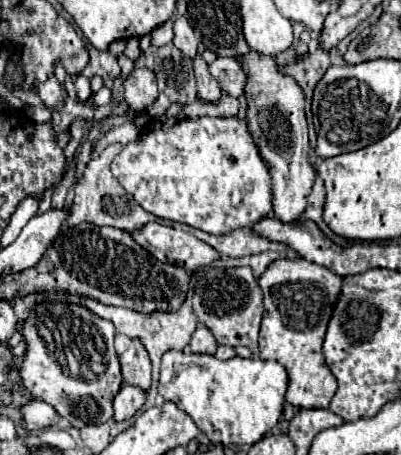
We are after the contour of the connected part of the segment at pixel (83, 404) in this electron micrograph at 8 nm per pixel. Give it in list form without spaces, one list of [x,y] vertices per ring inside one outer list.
[[[57,302],[33,308],[21,330],[29,342],[21,366],[25,388],[37,400],[51,404],[75,428],[109,422],[113,418],[113,398],[121,388],[119,360],[113,350],[113,324],[97,318],[87,308]]]

